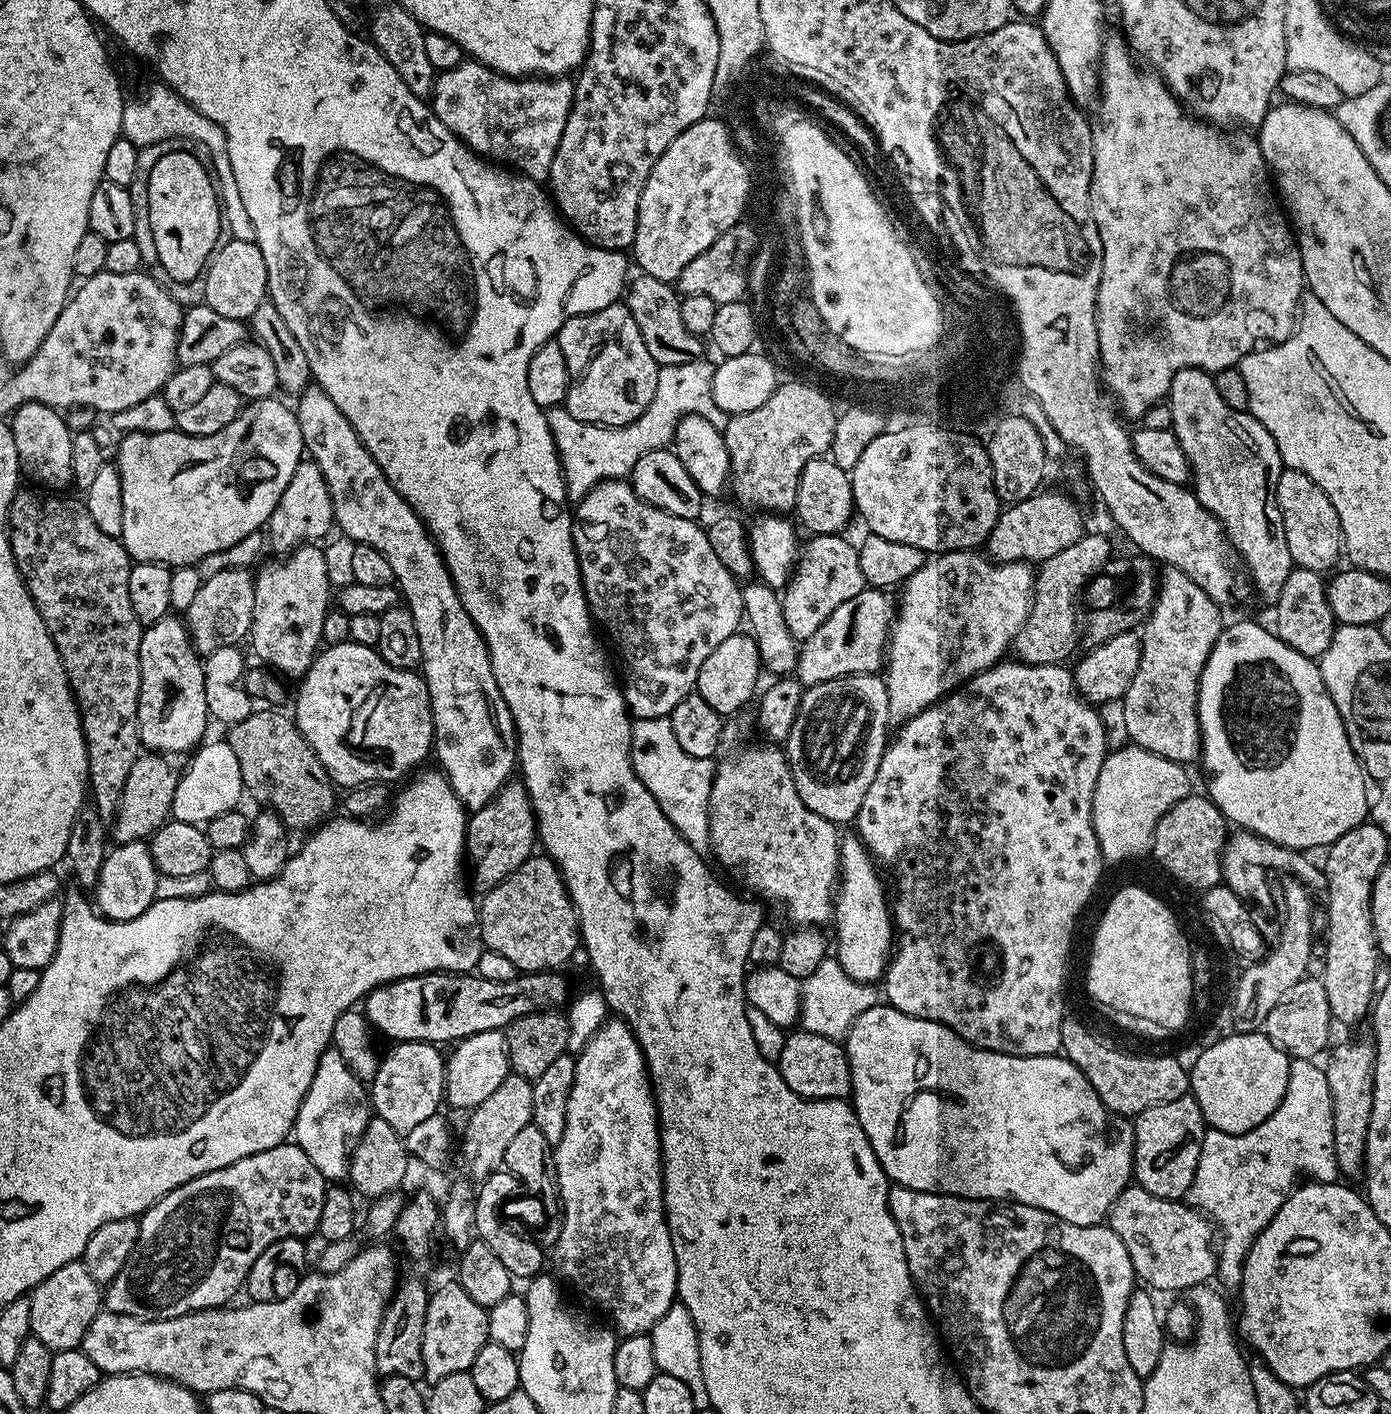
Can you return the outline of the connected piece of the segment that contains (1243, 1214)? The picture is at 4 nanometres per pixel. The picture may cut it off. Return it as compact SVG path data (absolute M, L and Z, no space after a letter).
M1315 1059L1311 1060L1292 1060L1288 1065L1288 1089L1282 1098L1282 1102L1278 1106L1278 1110L1274 1110L1274 1114L1270 1114L1270 1118L1266 1118L1266 1122L1262 1122L1254 1130L1244 1132L1240 1136L1234 1134L1226 1134L1220 1132L1216 1128L1209 1127L1204 1134L1204 1141L1202 1142L1202 1154L1198 1158L1198 1170L1194 1174L1194 1182L1190 1186L1188 1195L1186 1197L1187 1203L1191 1207L1201 1211L1208 1217L1209 1221L1224 1235L1224 1241L1219 1241L1218 1244L1218 1276L1219 1279L1228 1280L1228 1284L1232 1290L1239 1289L1240 1273L1244 1271L1244 1259L1248 1256L1250 1246L1253 1244L1264 1227L1274 1218L1274 1214L1278 1214L1278 1210L1282 1206L1282 1202L1286 1202L1286 1198L1297 1187L1298 1179L1296 1175L1299 1172L1308 1171L1313 1181L1316 1182L1332 1182L1337 1179L1338 1165L1336 1162L1336 1147L1334 1146L1334 1122L1332 1121L1332 1095L1330 1094L1330 1086L1326 1082L1326 1074L1324 1068Z

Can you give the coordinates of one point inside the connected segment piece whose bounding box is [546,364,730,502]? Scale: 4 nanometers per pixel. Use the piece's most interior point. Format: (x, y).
(589, 454)

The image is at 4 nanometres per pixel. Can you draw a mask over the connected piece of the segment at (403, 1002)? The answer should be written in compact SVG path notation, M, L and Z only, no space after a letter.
M559 971L530 972L517 974L510 982L490 982L475 974L458 972L427 972L421 976L411 976L382 984L369 992L362 1001L362 1011L369 1024L377 1033L389 1036L389 1041L421 1040L427 1044L445 1046L451 1040L463 1042L469 1036L483 1032L500 1032L507 1029L518 1018L529 1016L531 1012L556 1010L560 1003L569 999L568 980Z

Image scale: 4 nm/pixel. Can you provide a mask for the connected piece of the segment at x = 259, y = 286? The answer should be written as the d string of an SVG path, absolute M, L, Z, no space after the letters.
M225 239L208 261L202 279L204 303L210 306L210 310L218 310L218 314L226 318L234 318L241 322L251 321L252 316L261 311L269 299L266 258L262 258L262 250L255 240L242 242Z

